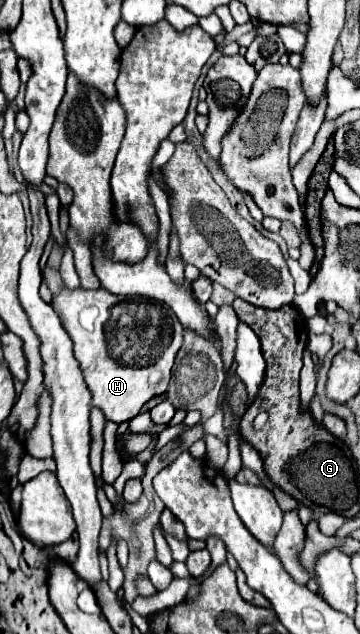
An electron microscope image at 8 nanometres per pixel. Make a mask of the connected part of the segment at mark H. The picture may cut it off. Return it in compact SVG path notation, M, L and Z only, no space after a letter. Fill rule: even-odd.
M62 285L60 293L52 299L52 307L56 309L66 333L74 341L74 357L80 361L80 367L84 371L86 385L92 393L92 405L102 409L106 419L114 423L128 421L138 415L140 407L146 401L168 389L170 371L174 357L182 347L184 333L184 327L180 325L180 321L176 321L176 315L172 313L172 309L168 309L168 305L142 297L112 295L106 289L84 291L82 287L68 289L66 285Z

